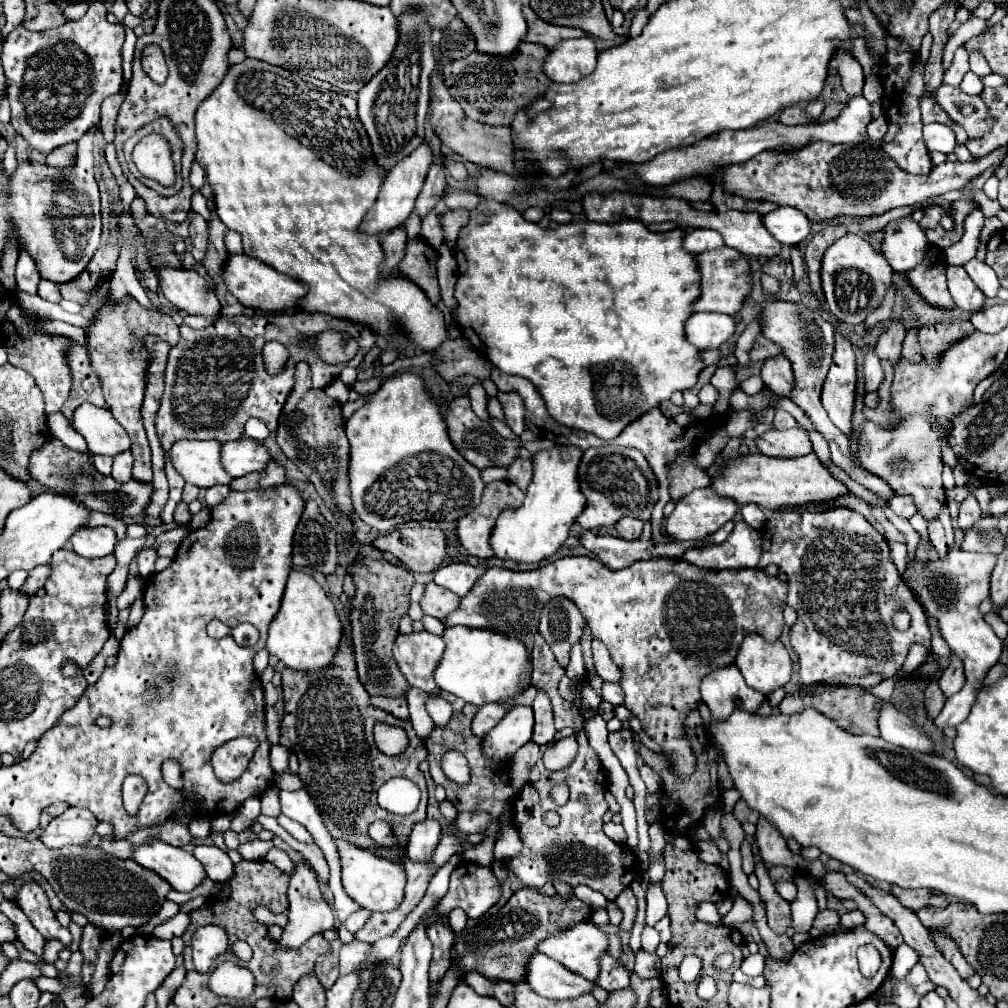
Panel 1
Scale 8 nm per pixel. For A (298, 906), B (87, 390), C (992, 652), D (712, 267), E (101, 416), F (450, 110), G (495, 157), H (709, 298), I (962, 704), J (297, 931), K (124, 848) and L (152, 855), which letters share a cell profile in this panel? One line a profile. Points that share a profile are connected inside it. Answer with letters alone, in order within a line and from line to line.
A J
B
C I
D H
E
F G
K
L

